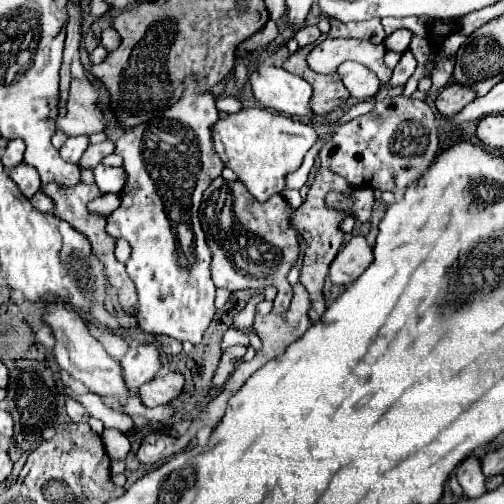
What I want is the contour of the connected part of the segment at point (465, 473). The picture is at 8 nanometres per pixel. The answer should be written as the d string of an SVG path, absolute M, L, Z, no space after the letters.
M468 456L456 470L456 478L460 482L460 486L464 488L464 494L468 498L476 498L482 496L486 492L486 476L482 474L480 468L480 460L476 456Z

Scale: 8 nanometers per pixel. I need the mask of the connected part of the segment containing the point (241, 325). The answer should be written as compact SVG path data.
M262 294L254 296L254 298L246 304L246 308L244 308L236 318L234 318L234 328L236 328L236 330L252 328L252 324L254 324L254 306L256 306L260 300L264 300L264 298L262 298Z

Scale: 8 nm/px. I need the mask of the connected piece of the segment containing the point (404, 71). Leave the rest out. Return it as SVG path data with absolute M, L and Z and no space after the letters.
M406 50L398 62L398 66L394 68L394 74L388 82L388 86L382 86L382 88L390 88L390 86L400 86L400 84L406 84L406 80L412 76L416 68L416 58L412 54L412 50Z

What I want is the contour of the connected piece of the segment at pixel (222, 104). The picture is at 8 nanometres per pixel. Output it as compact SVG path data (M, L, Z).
M224 96L224 98L218 98L216 102L218 110L224 110L224 112L240 112L242 110L242 102L236 98L236 96Z

